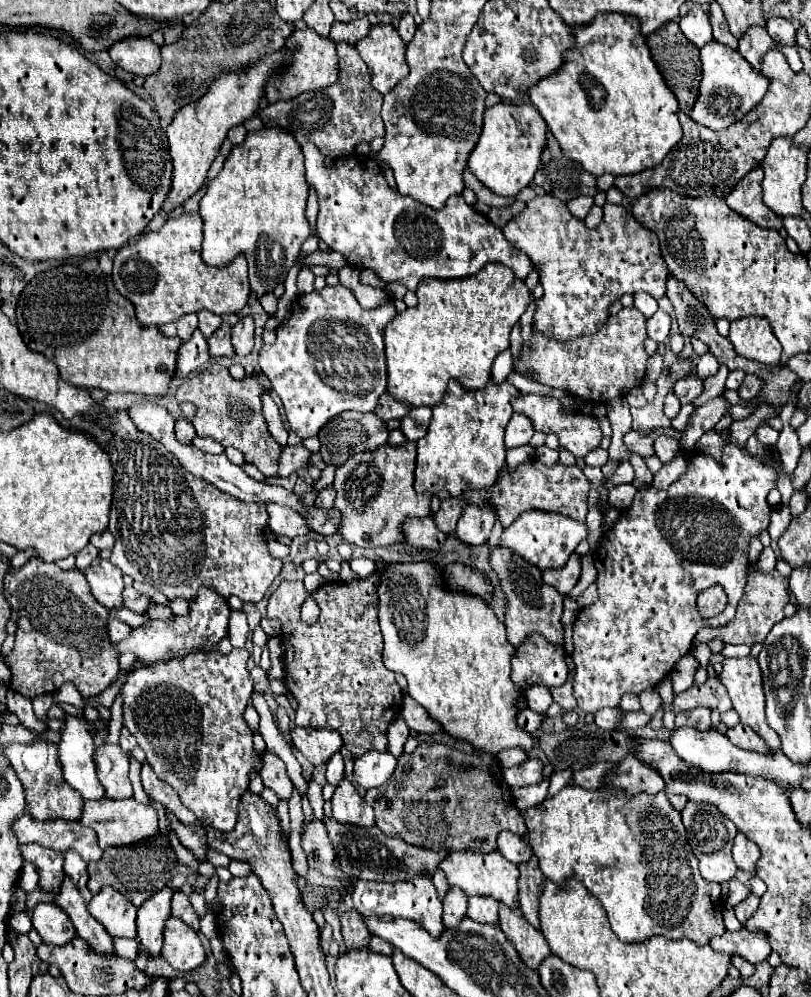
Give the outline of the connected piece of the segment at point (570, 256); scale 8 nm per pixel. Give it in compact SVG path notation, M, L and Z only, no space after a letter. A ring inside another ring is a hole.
M542 195L532 199L522 213L514 215L502 231L510 245L524 251L530 257L532 265L540 269L540 283L544 287L544 295L536 299L536 313L532 319L534 333L542 333L542 325L550 325L552 339L566 341L576 339L578 335L590 335L598 331L602 323L606 323L606 319L610 317L610 305L622 295L638 291L646 291L654 299L666 295L668 271L660 255L658 237L648 227L642 227L642 223L638 223L634 215L622 205L606 203L602 223L596 229L588 229L582 219L574 219L574 215L570 215L568 207L560 199L554 199L552 195Z

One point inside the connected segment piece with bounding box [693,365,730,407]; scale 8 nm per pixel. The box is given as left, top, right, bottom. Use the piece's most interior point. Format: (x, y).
(713, 386)

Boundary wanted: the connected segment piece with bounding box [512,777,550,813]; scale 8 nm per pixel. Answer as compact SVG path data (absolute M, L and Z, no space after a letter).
M544 777L540 783L536 785L528 785L528 787L520 787L520 789L514 789L514 803L516 807L524 813L528 807L534 807L534 805L540 805L544 799L546 799L546 793L548 793L548 777Z

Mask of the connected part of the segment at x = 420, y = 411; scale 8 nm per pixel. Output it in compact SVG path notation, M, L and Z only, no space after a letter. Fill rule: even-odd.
M416 407L402 419L402 433L408 437L408 441L418 441L422 435L426 435L428 425L432 419L432 411L428 407Z

